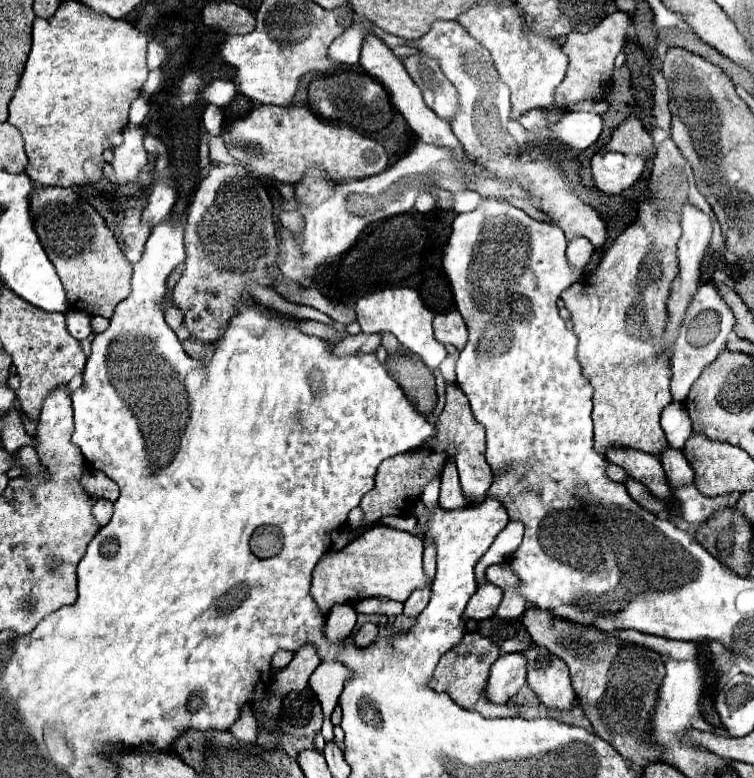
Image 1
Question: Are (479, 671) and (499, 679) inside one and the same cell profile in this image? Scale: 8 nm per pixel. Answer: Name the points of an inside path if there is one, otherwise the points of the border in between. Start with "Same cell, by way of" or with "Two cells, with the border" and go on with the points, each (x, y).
Two cells, with the border (501, 653), (501, 656), (491, 667), (486, 694), (496, 704), (505, 704), (511, 701)

